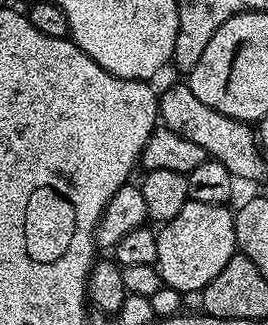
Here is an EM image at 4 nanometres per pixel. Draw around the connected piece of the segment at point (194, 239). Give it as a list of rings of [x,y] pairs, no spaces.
[[[189,199],[184,206],[184,210],[180,210],[180,214],[176,214],[176,218],[172,218],[166,224],[161,225],[157,229],[156,235],[156,258],[158,273],[162,275],[162,282],[165,287],[175,288],[181,294],[194,292],[201,293],[202,289],[208,286],[208,282],[212,282],[212,278],[216,278],[216,274],[220,274],[220,270],[224,270],[224,266],[228,266],[230,259],[236,255],[238,243],[236,242],[236,230],[234,229],[234,212],[224,204],[209,204],[208,202],[196,202]]]

